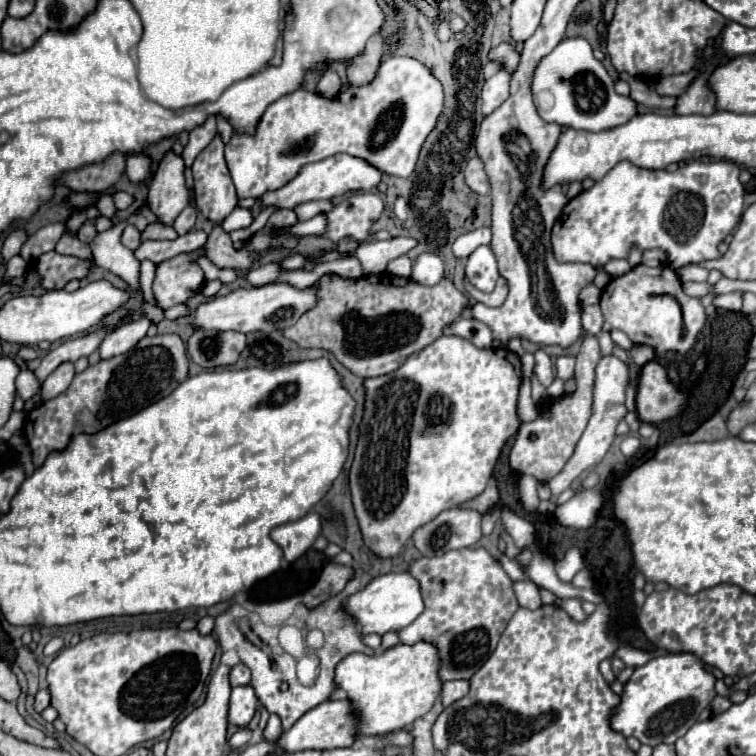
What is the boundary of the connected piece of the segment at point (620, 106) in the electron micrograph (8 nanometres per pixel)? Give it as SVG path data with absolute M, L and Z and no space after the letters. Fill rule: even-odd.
M564 38L538 62L532 78L532 96L544 122L554 122L576 130L600 132L618 124L626 124L626 120L636 114L636 102L616 94L614 80L604 64L594 58L590 42L584 38ZM576 76L580 76L580 82L574 82Z

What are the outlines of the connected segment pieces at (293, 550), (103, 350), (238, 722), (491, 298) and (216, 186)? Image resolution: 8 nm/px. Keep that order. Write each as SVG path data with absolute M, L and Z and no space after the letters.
M316 512L306 514L302 520L282 524L272 530L272 540L284 550L284 558L294 562L300 558L320 536L322 522Z
M142 316L140 320L136 320L132 324L122 324L116 330L108 332L100 344L100 356L112 358L112 356L132 350L138 344L138 340L146 336L148 326L150 326L150 320L146 316Z
M238 686L232 690L228 706L228 722L234 726L248 726L258 706L258 698L250 686Z
M500 276L500 280L498 280L494 292L490 292L490 294L472 290L470 282L466 282L466 280L464 280L464 288L466 288L466 292L468 292L476 302L482 302L482 304L486 304L486 306L498 306L498 304L502 304L502 302L506 300L506 296L508 296L508 284L506 284L506 280L504 280L502 276Z
M216 136L194 160L192 176L196 206L210 222L222 222L238 204L234 184L224 160L224 144Z

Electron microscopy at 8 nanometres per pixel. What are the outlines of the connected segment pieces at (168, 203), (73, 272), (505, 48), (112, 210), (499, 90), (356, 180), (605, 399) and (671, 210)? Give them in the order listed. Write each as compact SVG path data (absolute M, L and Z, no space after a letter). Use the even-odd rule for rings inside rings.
M168 152L154 174L148 208L156 214L156 222L172 226L178 214L188 206L188 190L184 182L184 162L180 156Z
M46 252L38 260L34 260L34 268L40 272L42 284L48 290L64 288L74 278L82 280L92 266L94 266L92 260L60 256L56 252Z
M500 42L498 46L490 48L488 58L490 58L494 64L500 64L502 70L506 70L508 74L514 74L516 66L520 64L520 52L516 50L514 44L508 44L508 42Z
M112 194L102 196L102 198L96 202L96 208L98 208L98 212L100 212L104 218L112 218L112 216L116 214L116 206L114 206L114 200L112 200Z
M500 70L484 82L484 88L482 88L482 112L484 112L484 116L492 114L508 96L510 96L510 76L506 76L506 72Z
M338 154L338 156L330 156L322 162L316 164L308 164L306 168L302 168L302 172L290 180L290 184L282 186L278 192L266 192L266 196L262 196L264 206L278 206L278 208L294 208L298 204L310 202L310 200L330 200L330 198L338 198L346 192L368 192L372 188L376 188L376 184L380 182L382 172L368 164L364 158L356 158L350 154Z
M614 354L610 356L600 356L598 364L596 364L596 370L594 370L594 414L576 446L576 452L574 456L570 458L568 466L554 478L550 480L550 490L554 496L562 494L566 488L570 488L570 484L580 476L584 474L586 470L590 470L592 466L596 466L604 454L608 452L612 440L616 438L614 430L616 430L616 424L626 416L626 406L624 406L624 400L626 400L626 390L630 386L630 380L632 380L632 374L630 374L630 366L626 362L622 362L620 358L616 358Z
M694 160L680 166L676 172L646 170L630 162L616 164L590 190L570 200L552 228L552 246L558 262L584 262L592 266L606 266L614 258L628 258L632 246L640 250L662 248L670 254L674 270L716 260L720 256L718 244L738 225L744 211L745 190L738 180L740 166L728 160L703 162Z

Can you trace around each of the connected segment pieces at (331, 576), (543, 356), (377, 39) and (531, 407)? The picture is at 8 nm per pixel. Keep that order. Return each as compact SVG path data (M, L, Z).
M326 564L318 582L308 590L304 592L302 600L308 608L312 606L318 606L320 602L328 600L330 596L336 596L340 594L346 584L354 578L354 568L352 566L342 566L342 564Z
M536 350L536 352L534 352L534 356L536 356L534 376L538 378L538 382L540 382L540 384L550 386L550 384L552 384L552 380L554 380L554 370L552 370L554 366L552 366L550 356L548 356L544 350Z
M374 36L374 40L368 40L364 54L358 56L358 60L354 60L354 64L350 64L348 68L348 80L352 86L364 86L372 82L384 50L386 44L382 36Z
M520 386L520 398L518 398L518 418L522 422L532 422L540 414L538 404L532 402L530 398L530 386Z

